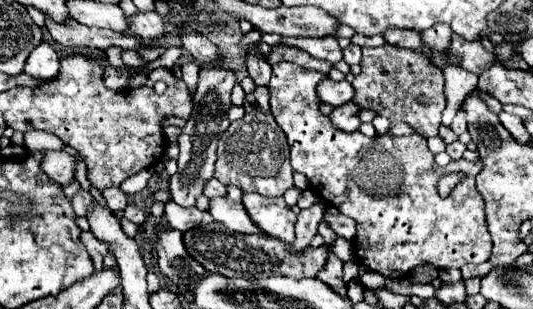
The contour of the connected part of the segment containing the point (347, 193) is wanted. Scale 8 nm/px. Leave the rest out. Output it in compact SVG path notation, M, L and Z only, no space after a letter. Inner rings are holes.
M279 62L273 66L273 76L269 82L271 92L271 114L275 122L283 128L289 148L291 148L291 166L295 172L301 172L309 178L311 190L335 206L341 214L357 222L357 234L353 240L357 260L369 270L385 278L403 278L419 264L431 264L433 268L461 268L463 264L481 264L491 256L491 236L485 224L485 202L475 188L475 176L481 172L481 160L465 160L457 164L461 172L467 172L467 178L451 192L451 196L441 198L437 194L437 180L443 174L449 174L451 168L437 168L433 154L427 148L427 140L419 134L411 136L373 136L367 138L361 132L339 132L333 128L327 116L319 110L319 96L313 94L313 82L321 82L325 74L301 68L291 62ZM395 168L403 168L403 182L399 192L395 192Z

